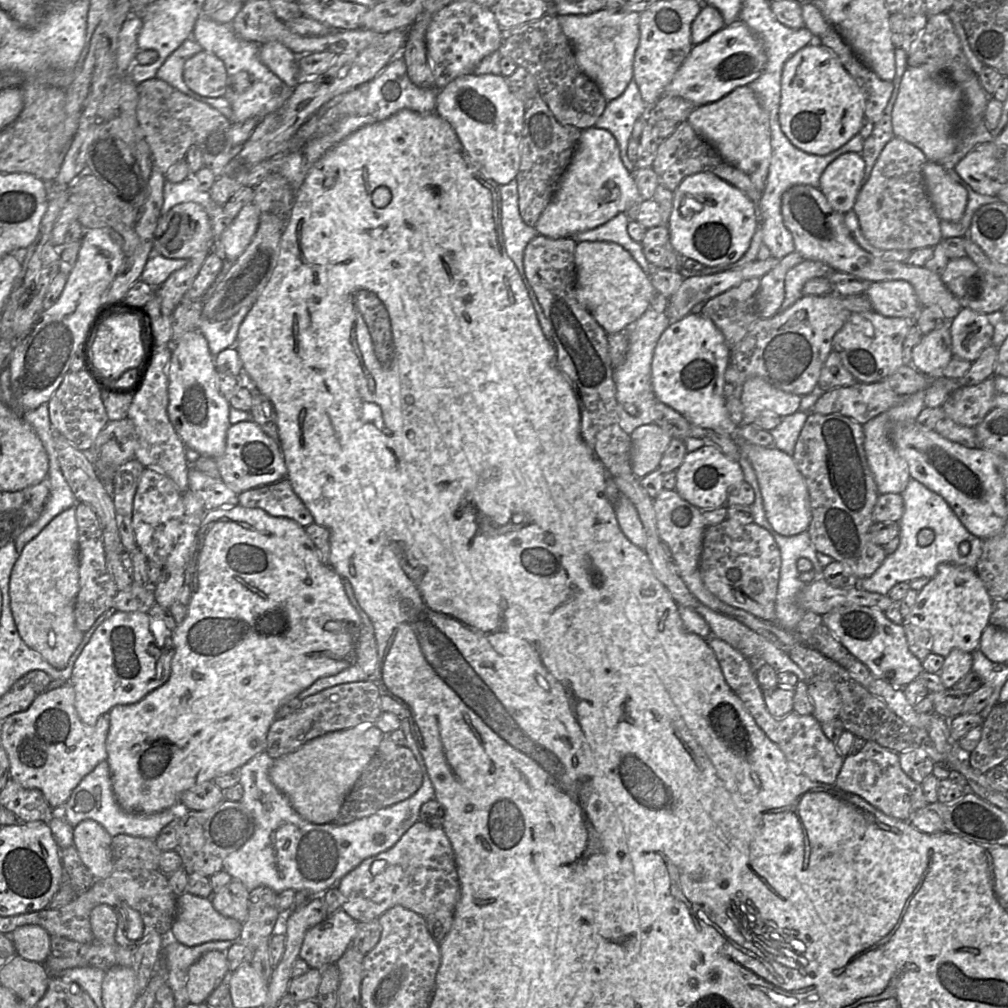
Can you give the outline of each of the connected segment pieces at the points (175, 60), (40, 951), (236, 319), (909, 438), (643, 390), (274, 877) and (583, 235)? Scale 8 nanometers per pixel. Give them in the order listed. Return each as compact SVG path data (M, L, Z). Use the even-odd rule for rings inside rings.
M188 38L168 56L158 69L156 78L163 80L183 94L194 99L194 92L190 90L183 80L183 67L190 57L201 50L203 49L197 41L193 38Z
M28 924L13 932L16 955L33 962L44 963L50 952L51 936L42 927Z
M252 305L244 306L231 318L223 321L211 321L203 316L200 318L199 330L206 338L213 356L235 345L239 327L251 307Z
M917 422L896 427L892 433L892 442L906 460L910 477L942 496L970 533L984 540L1003 530L1007 521L1005 485L999 471L999 458L995 453L983 448L967 448L944 438L935 429L923 428Z
M649 308L628 329L628 350L624 361L614 369L613 379L618 403L619 425L630 435L639 426L651 424L654 421L654 405L658 401L651 385L651 361L655 346L671 321L665 312L657 313Z
M409 719L401 720L400 729L405 735L405 746L412 751L421 768L422 786L409 798L344 825L334 822L314 824L301 817L289 799L271 782L269 769L274 759L266 752L255 755L241 766L239 783L243 787L243 797L240 802L252 814L255 829L238 850L224 859L223 870L232 878L241 881L249 891L266 886L276 893L288 889L296 892L308 890L315 896L321 896L328 889L337 886L346 874L365 859L393 847L403 834L420 820L422 804L435 797L434 787L418 750ZM378 834L383 834L386 838L381 844L375 842Z
M626 212L619 213L614 218L594 229L577 233L573 238L577 243L583 241L613 242L627 250L644 272L652 273L653 266L644 256L642 245L634 241L628 234L627 227L630 222Z

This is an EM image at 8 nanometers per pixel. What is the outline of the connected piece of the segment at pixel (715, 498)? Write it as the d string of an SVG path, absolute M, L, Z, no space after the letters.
M705 444L685 455L676 470L675 490L683 499L701 510L715 509L726 505L731 489L743 480L739 462L727 458L716 446Z

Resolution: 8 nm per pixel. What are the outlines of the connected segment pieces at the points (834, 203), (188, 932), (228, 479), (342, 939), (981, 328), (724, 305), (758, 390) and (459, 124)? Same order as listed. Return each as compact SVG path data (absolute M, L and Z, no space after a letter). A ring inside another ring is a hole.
M856 152L840 155L827 166L820 177L819 189L833 210L846 214L853 209L864 174L865 161Z
M185 891L177 899L176 917L169 937L186 946L210 941L237 941L242 924L216 911L211 898Z
M253 420L241 421L229 427L225 452L215 460L221 479L238 495L287 477L287 467L279 444L266 435Z
M343 909L337 910L306 932L299 957L320 971L336 964L350 947L357 925Z
M962 308L949 322L954 357L974 362L992 342L994 325L986 314Z
M753 277L747 279L739 285L709 299L701 309L700 314L709 318L716 325L730 349L743 339L753 323L760 318L756 310L756 293L759 285L760 278Z
M760 377L747 378L740 395L742 423L753 423L763 412L773 412L781 417L795 413L799 409L801 397L777 389Z
M468 74L457 77L443 89L437 90L434 112L451 124L467 155L482 173L501 186L515 180L519 170L525 110L525 105L511 92L505 77Z

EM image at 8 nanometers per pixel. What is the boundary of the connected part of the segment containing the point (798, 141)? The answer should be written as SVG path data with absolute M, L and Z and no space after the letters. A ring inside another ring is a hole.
M814 40L784 64L779 123L790 142L813 155L828 155L858 135L865 120L864 94L839 59Z

